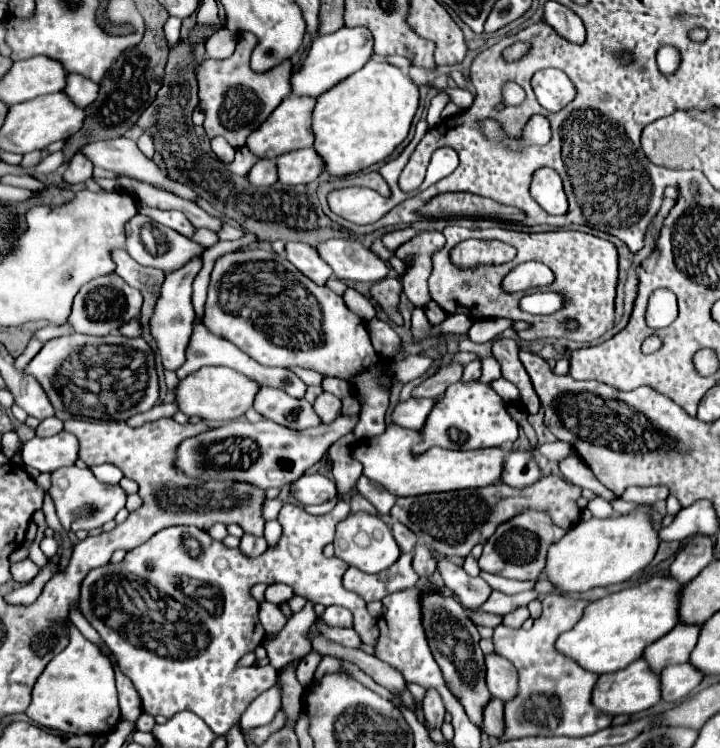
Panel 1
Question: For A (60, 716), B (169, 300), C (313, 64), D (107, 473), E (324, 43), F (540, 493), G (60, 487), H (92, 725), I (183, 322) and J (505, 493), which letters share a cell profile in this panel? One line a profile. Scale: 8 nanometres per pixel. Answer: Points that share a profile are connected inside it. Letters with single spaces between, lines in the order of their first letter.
A H
B I
C E
D
F J
G

